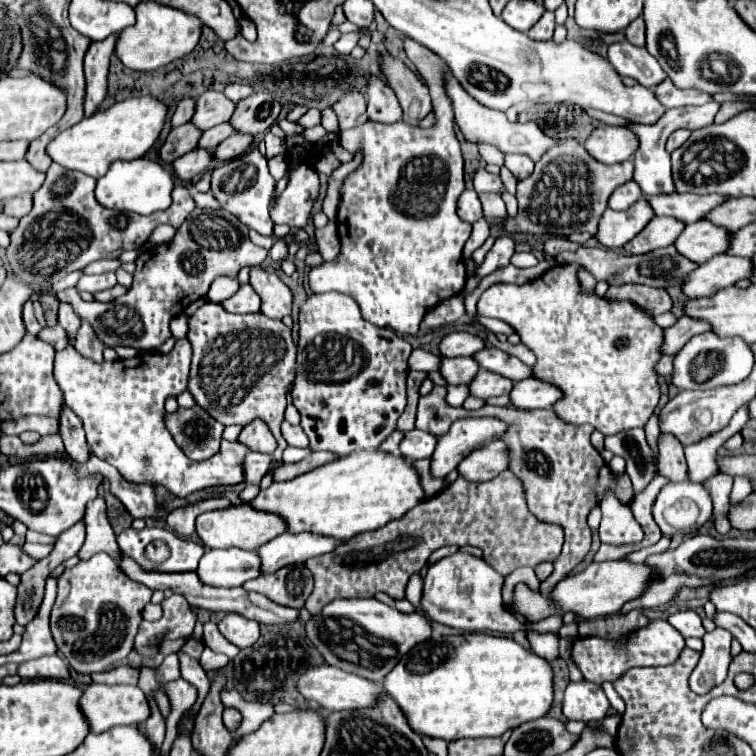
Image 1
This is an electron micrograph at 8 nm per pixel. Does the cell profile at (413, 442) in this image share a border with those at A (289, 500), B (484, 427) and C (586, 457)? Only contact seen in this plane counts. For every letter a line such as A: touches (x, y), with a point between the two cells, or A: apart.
A: touches (406, 457)
B: touches (435, 447)
C: touches (427, 431)

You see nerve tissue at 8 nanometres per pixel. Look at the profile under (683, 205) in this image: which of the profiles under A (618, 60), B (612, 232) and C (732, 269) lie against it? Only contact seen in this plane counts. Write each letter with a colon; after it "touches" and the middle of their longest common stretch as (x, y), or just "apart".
A: apart
B: touches (651, 206)
C: apart

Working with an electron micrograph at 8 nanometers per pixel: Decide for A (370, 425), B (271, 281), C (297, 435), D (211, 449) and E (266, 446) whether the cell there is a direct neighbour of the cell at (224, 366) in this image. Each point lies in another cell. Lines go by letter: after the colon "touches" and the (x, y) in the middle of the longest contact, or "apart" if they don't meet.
A: touches (295, 364)
B: touches (268, 316)
C: touches (282, 434)
D: touches (217, 421)
E: touches (268, 429)

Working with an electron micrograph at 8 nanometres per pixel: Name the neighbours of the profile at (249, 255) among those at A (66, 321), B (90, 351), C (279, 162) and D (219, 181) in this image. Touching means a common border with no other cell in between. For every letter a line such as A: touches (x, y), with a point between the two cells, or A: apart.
A: touches (73, 308)
B: touches (94, 332)
C: apart
D: touches (237, 218)

